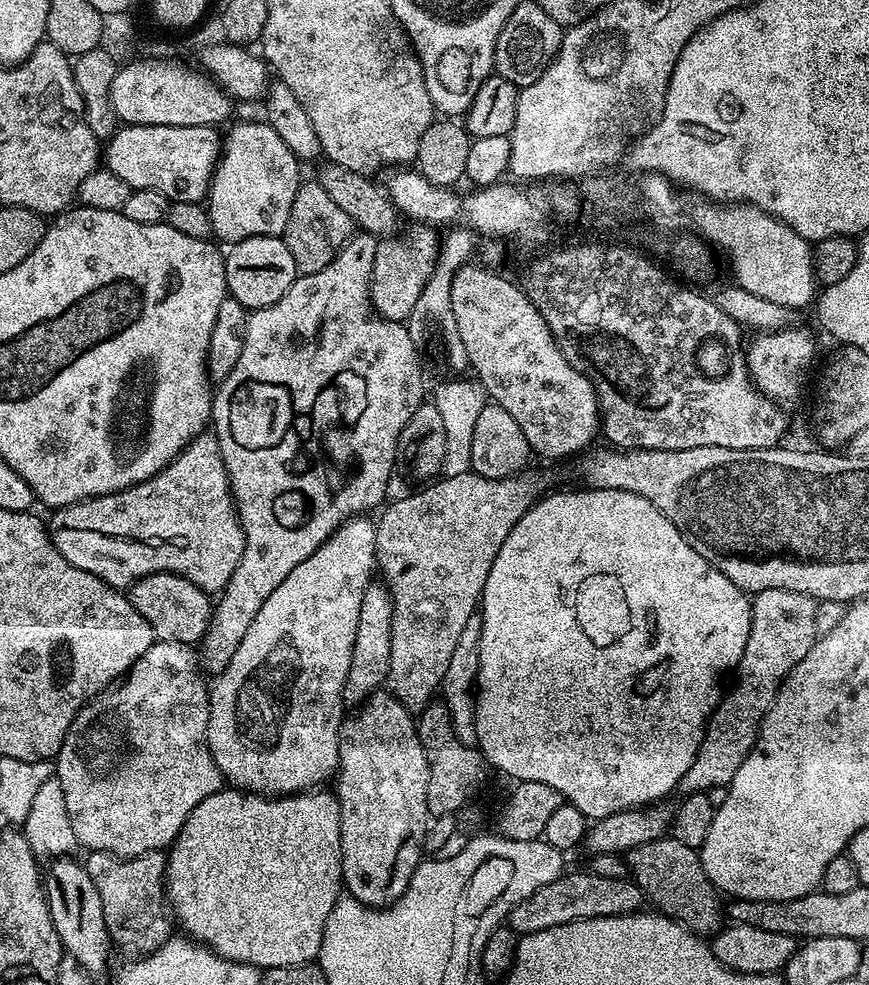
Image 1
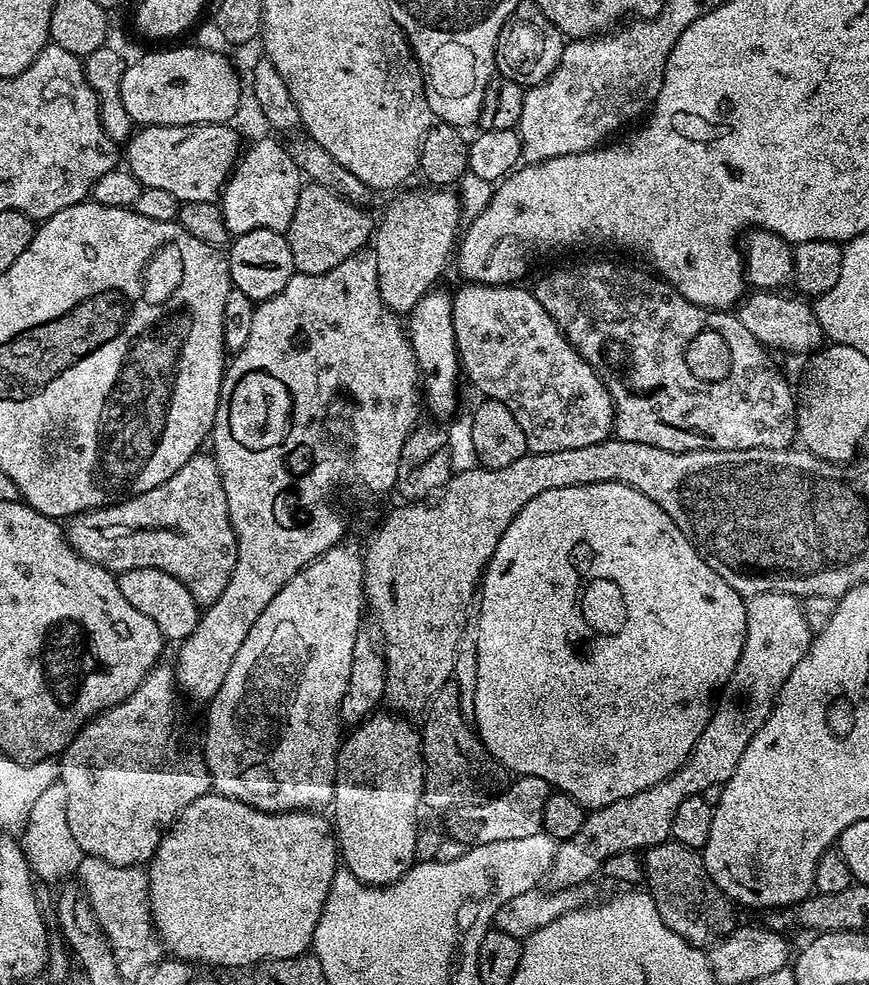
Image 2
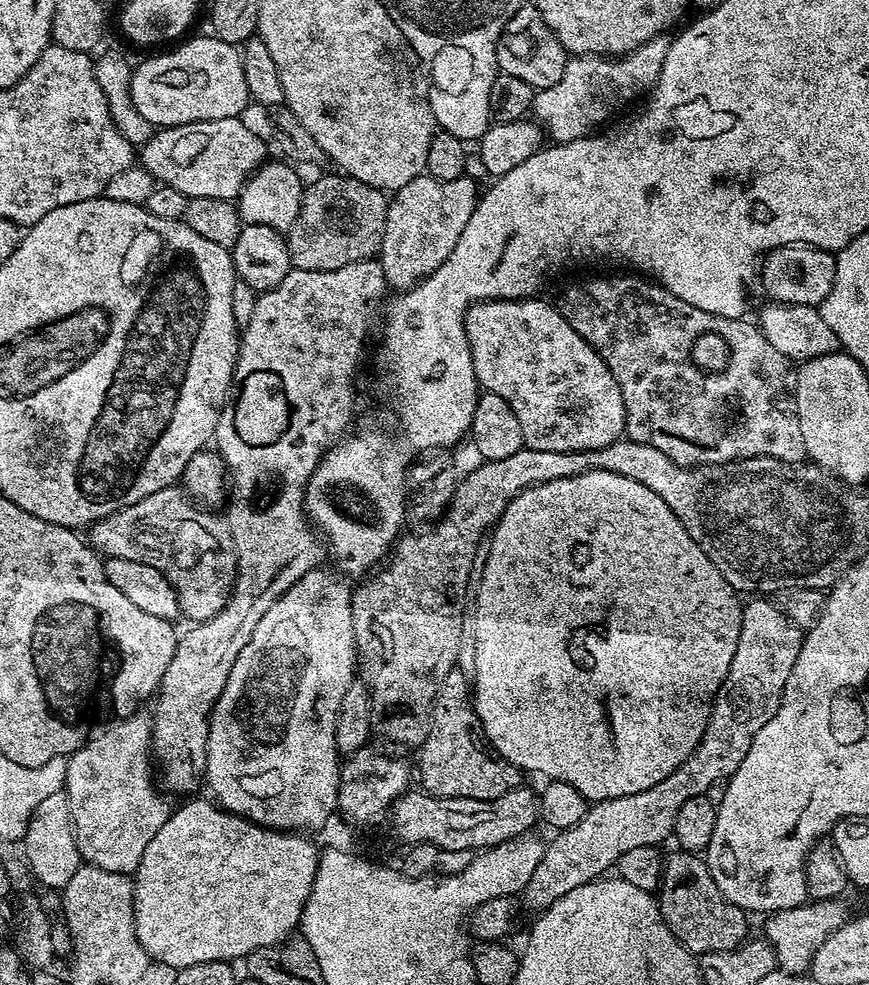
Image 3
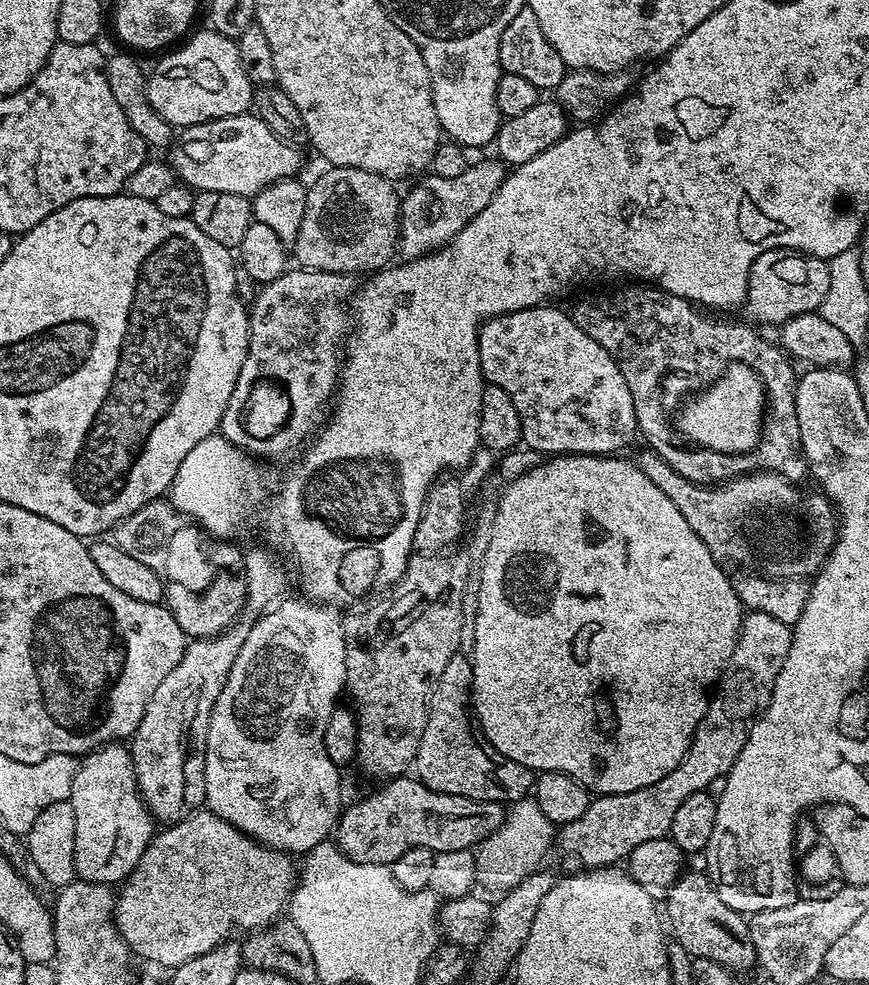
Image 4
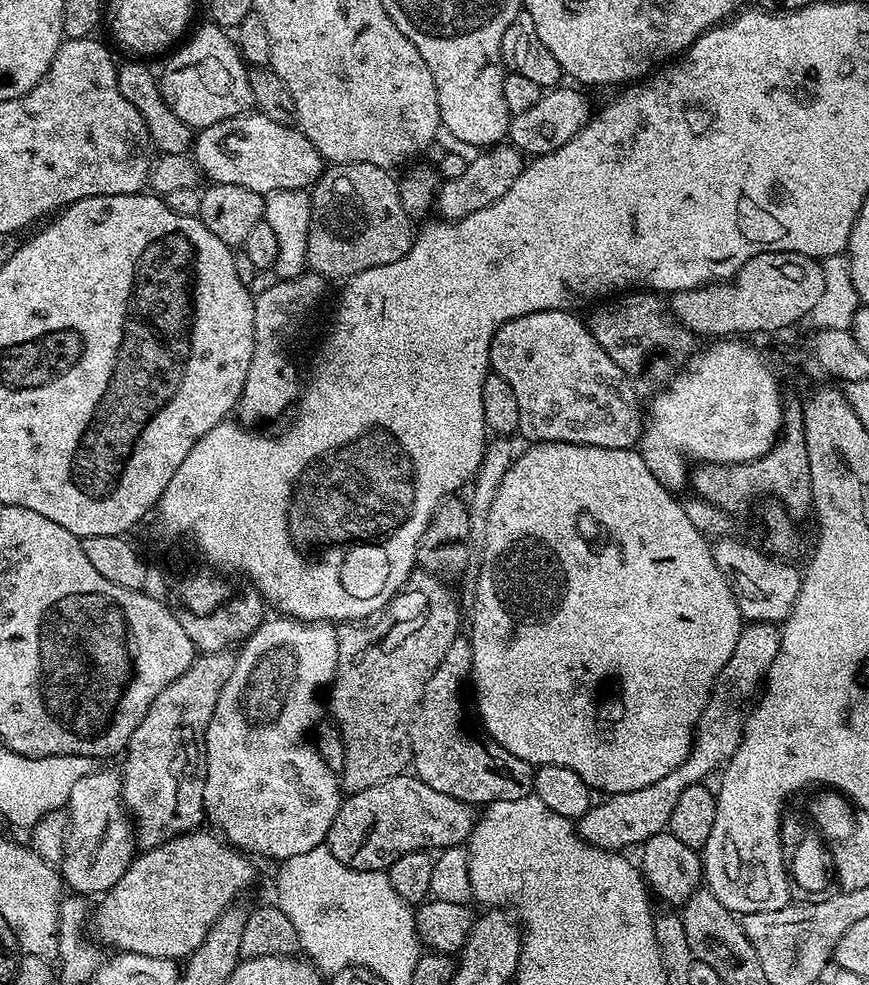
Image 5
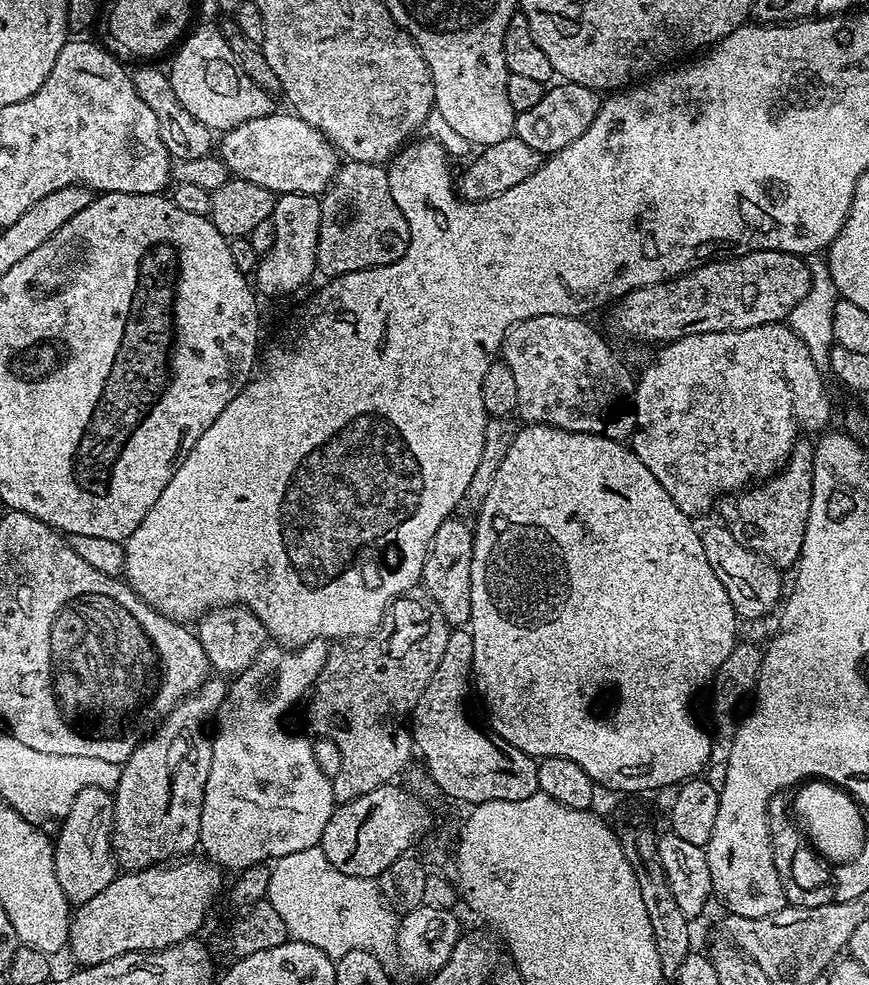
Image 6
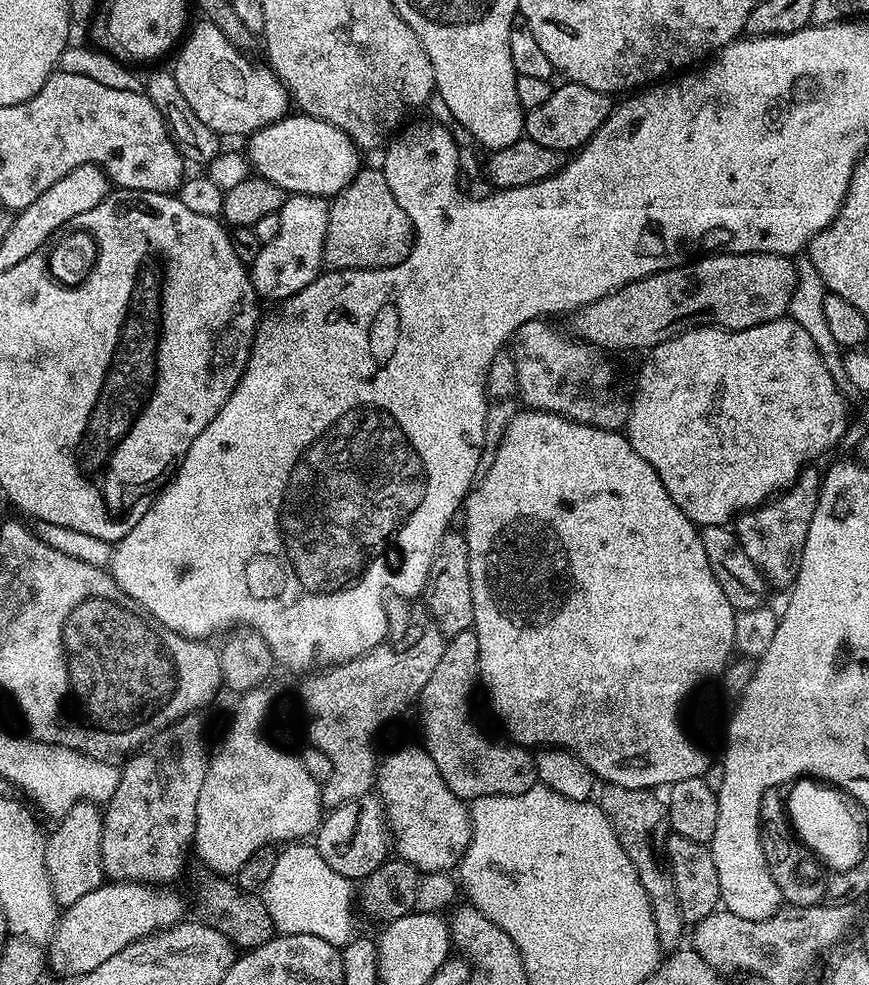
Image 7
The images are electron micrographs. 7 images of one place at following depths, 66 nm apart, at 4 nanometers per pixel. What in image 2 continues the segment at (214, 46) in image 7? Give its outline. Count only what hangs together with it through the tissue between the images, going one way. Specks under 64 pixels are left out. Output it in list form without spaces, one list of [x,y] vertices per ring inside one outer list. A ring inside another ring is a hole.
[[[164,46],[161,52],[148,52],[145,56],[140,56],[136,61],[129,63],[127,67],[124,69],[124,73],[122,74],[122,106],[126,106],[126,114],[130,114],[130,118],[132,119],[133,125],[136,126],[147,126],[149,124],[169,124],[170,126],[182,126],[183,124],[226,124],[232,121],[235,121],[236,111],[240,108],[240,76],[238,73],[232,69],[232,64],[227,60],[226,57],[223,56],[220,52],[215,52],[212,48],[172,48],[176,46]]]

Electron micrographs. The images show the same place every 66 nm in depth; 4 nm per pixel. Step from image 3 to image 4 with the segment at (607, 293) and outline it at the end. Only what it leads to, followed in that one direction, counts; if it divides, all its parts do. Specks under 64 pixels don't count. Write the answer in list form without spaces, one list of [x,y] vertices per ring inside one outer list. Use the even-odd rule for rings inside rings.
[[[632,282],[627,286],[620,287],[628,287],[628,288],[620,288],[617,292],[612,292],[609,296],[596,296],[593,300],[584,300],[580,305],[577,306],[576,312],[574,311],[574,319],[576,324],[582,328],[592,338],[596,339],[598,343],[605,347],[606,350],[613,356],[613,358],[620,365],[622,374],[625,375],[626,383],[630,386],[630,392],[633,395],[634,400],[634,411],[637,414],[637,426],[639,428],[639,435],[644,436],[644,440],[649,449],[653,452],[657,452],[658,455],[662,457],[662,459],[667,462],[675,472],[678,474],[682,474],[682,478],[686,478],[690,482],[694,482],[695,484],[719,484],[726,480],[731,480],[733,476],[742,476],[745,475],[749,471],[750,466],[759,466],[763,471],[766,472],[776,472],[780,476],[785,476],[786,479],[791,480],[793,482],[800,482],[800,479],[803,476],[806,476],[808,472],[808,461],[804,459],[802,455],[802,434],[798,431],[798,406],[796,405],[796,381],[798,379],[798,372],[795,372],[792,369],[793,361],[789,359],[786,355],[784,348],[777,346],[775,344],[772,345],[770,341],[767,340],[764,336],[759,336],[758,333],[755,332],[757,329],[753,327],[751,323],[743,322],[744,324],[735,324],[732,320],[711,320],[708,315],[703,311],[698,310],[697,305],[693,304],[691,300],[683,300],[681,296],[675,296],[674,294],[670,294],[669,292],[663,292],[661,288],[657,288],[648,282]],[[704,356],[712,356],[708,360],[708,364],[712,368],[716,368],[715,370],[722,370],[726,368],[729,362],[735,362],[737,364],[744,364],[748,368],[752,368],[753,371],[757,372],[760,376],[760,381],[764,384],[764,394],[766,397],[766,419],[764,421],[764,428],[760,432],[760,440],[756,443],[756,447],[752,449],[751,452],[739,452],[738,454],[722,454],[721,452],[715,452],[714,450],[710,450],[709,448],[701,448],[699,446],[685,446],[683,443],[676,444],[676,440],[678,441],[678,432],[674,427],[674,420],[672,420],[668,415],[675,413],[677,409],[683,405],[686,398],[691,397],[693,394],[701,391],[701,388],[705,385],[706,379],[704,380],[703,372],[704,372]]]

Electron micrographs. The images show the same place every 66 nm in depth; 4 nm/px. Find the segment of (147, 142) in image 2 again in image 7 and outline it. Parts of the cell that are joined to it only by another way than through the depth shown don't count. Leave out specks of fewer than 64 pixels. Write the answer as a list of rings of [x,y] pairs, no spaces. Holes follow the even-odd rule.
[[[289,114],[274,124],[267,124],[247,137],[246,144],[246,159],[255,175],[274,182],[279,188],[283,188],[285,193],[297,196],[334,197],[355,178],[362,167],[361,153],[345,132],[338,130],[338,126],[330,126],[330,122],[322,122],[318,118],[303,114]]]

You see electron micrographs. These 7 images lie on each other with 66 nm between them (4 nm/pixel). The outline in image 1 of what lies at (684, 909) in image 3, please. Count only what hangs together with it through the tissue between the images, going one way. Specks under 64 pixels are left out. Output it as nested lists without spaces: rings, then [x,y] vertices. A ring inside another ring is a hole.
[[[663,836],[652,842],[643,843],[642,846],[632,847],[624,854],[624,857],[631,879],[643,890],[645,897],[651,903],[654,902],[653,907],[658,912],[676,919],[681,925],[699,936],[712,936],[720,930],[724,922],[722,900],[718,890],[709,881],[697,849],[685,846],[671,836]]]

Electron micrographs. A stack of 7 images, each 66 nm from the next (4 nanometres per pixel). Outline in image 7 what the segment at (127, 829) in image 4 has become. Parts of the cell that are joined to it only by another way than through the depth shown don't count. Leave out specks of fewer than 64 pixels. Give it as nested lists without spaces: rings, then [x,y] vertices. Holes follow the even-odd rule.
[[[83,799],[65,811],[60,824],[46,836],[44,853],[46,854],[46,874],[54,890],[57,904],[67,906],[78,902],[90,890],[105,883],[102,866],[102,822],[104,814],[99,803]]]

